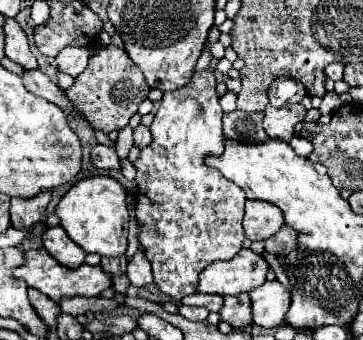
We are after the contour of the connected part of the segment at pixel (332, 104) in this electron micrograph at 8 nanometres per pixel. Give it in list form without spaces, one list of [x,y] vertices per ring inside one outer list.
[[[327,92],[325,96],[323,96],[323,100],[321,100],[321,106],[319,106],[319,112],[321,114],[333,114],[337,108],[341,106],[341,102],[339,102],[339,96],[337,96],[337,92]]]

